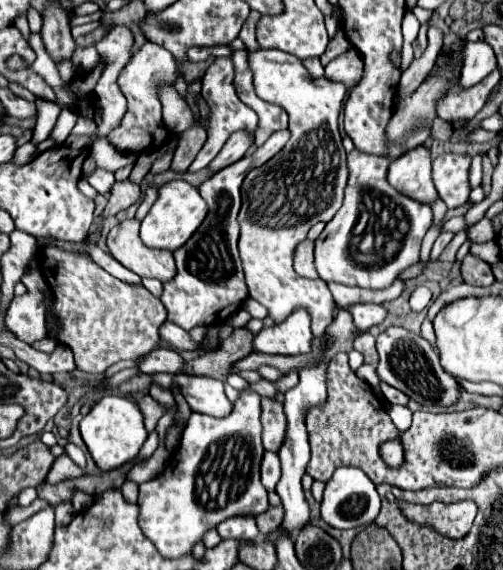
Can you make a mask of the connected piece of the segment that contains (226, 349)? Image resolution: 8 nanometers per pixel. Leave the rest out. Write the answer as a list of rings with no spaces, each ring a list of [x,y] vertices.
[[[236,329],[232,337],[224,339],[218,349],[214,349],[212,353],[188,361],[184,365],[184,371],[180,371],[182,375],[200,375],[200,377],[214,377],[218,381],[226,381],[228,377],[228,369],[230,365],[238,363],[240,359],[244,359],[248,353],[252,351],[250,345],[250,331],[246,329]]]

